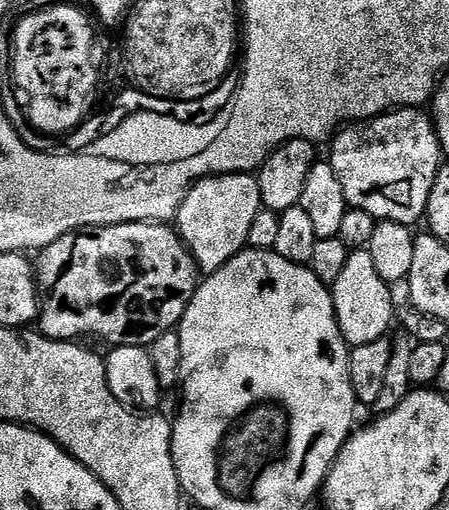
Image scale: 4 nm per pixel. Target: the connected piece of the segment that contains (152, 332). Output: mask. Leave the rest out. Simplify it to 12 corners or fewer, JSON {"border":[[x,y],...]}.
{"border":[[167,222],[66,232],[38,331],[141,348],[201,283]]}

